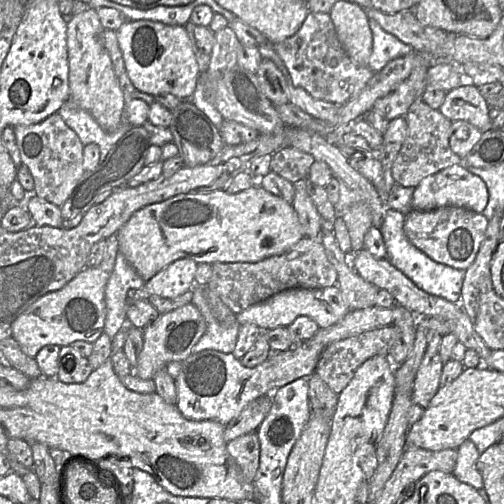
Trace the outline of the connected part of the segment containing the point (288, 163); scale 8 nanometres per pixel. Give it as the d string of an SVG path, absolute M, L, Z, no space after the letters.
M286 147L272 154L270 170L293 184L308 178L309 169L315 161L310 154Z

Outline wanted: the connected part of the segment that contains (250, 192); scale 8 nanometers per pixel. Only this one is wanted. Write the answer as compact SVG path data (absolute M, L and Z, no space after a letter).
M254 185L246 190L239 193L228 194L223 190L218 190L209 193L198 193L198 194L180 194L164 200L159 203L151 204L145 206L138 211L136 211L127 223L117 232L116 234L119 250L125 256L127 261L132 265L132 267L140 274L145 282L149 281L154 277L159 271L164 269L166 266L172 262L189 258L194 260L197 264L215 264L215 263L233 263L233 262L247 262L255 263L262 261L266 258L280 255L298 243L304 236L303 229L299 222L298 215L291 204L287 203L282 198L275 196L262 187Z

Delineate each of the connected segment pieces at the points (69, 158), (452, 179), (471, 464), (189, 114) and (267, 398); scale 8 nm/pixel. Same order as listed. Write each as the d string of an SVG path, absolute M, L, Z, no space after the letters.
M58 112L33 125L17 125L14 132L22 162L34 178L35 194L60 207L73 193L86 171L83 162L85 145Z
M460 164L424 178L414 189L412 209L430 211L441 207L460 207L482 213L487 206L488 199L488 190L483 180Z
M467 438L457 448L457 453L458 456L453 470L454 476L476 490L484 488L482 475L477 468L480 453L475 444Z
M182 100L173 110L169 126L173 143L185 167L208 163L224 148L225 144L213 122L192 102Z
M264 395L253 400L225 426L224 440L228 443L244 434L257 431L271 406L271 395Z

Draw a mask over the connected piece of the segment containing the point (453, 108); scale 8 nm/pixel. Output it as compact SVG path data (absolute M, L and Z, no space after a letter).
M463 83L446 93L438 111L450 121L466 121L481 133L493 130L489 107L477 86Z

